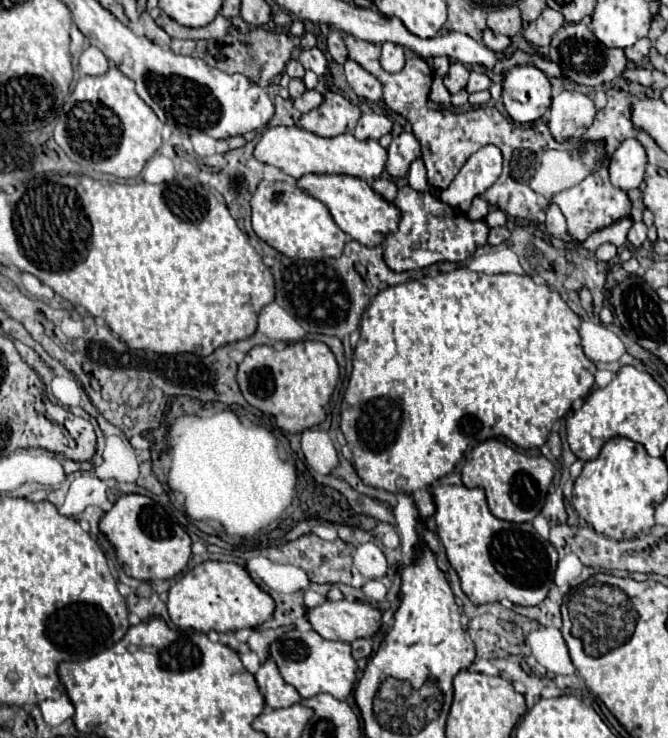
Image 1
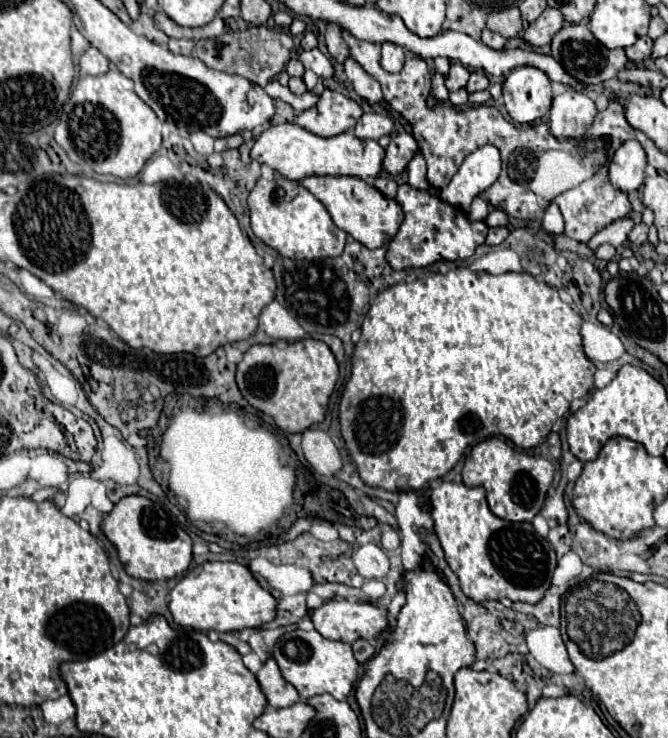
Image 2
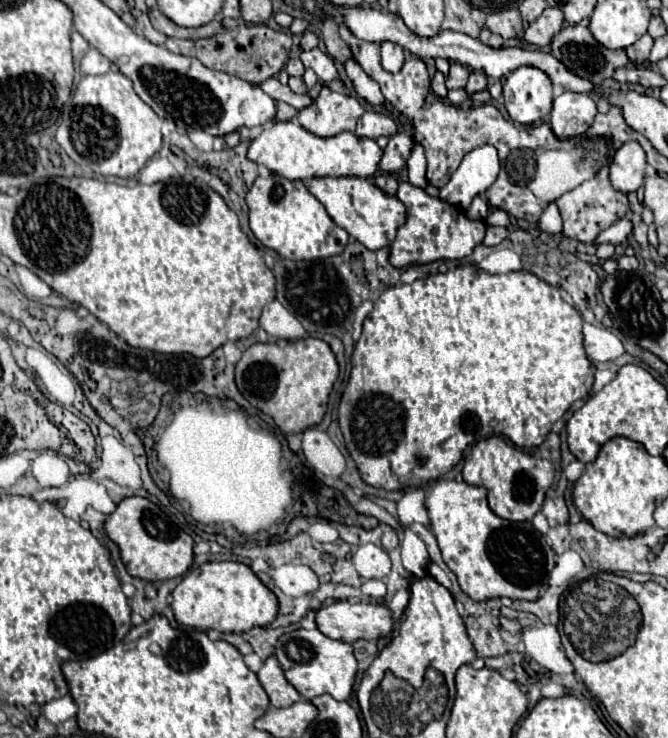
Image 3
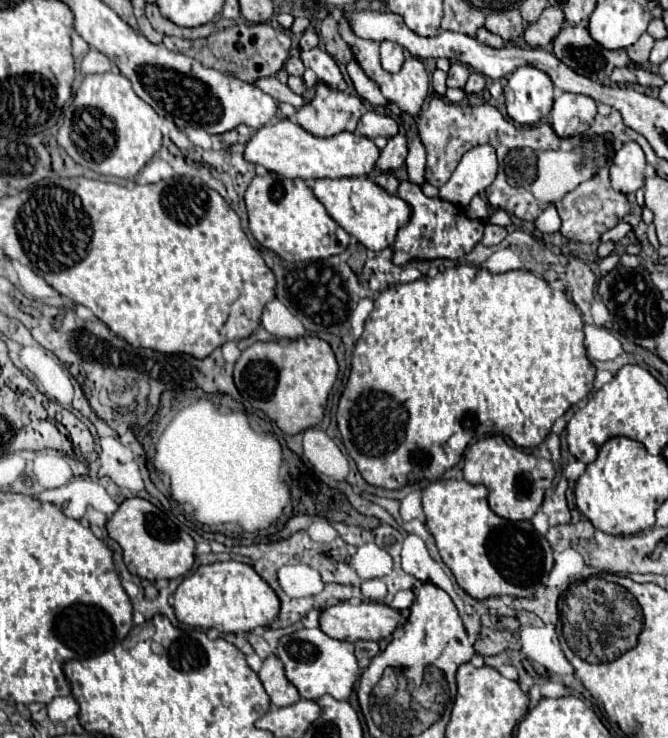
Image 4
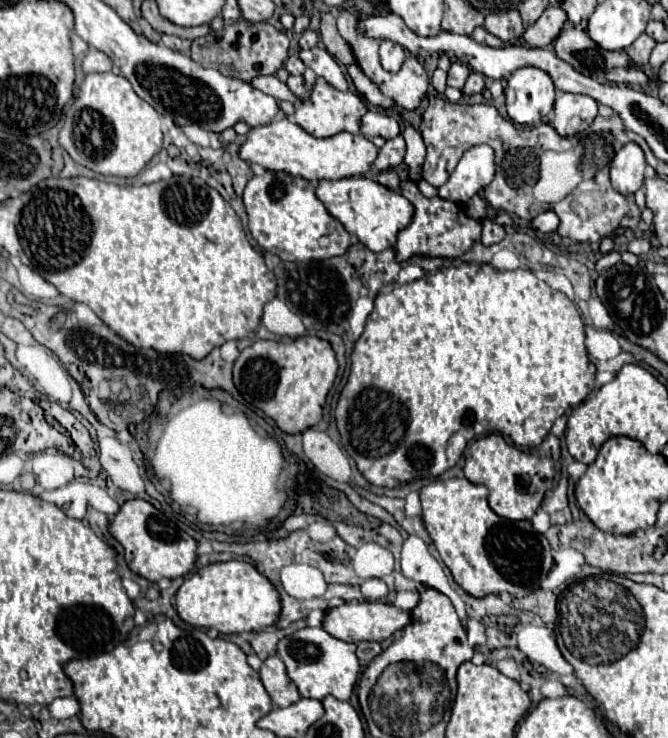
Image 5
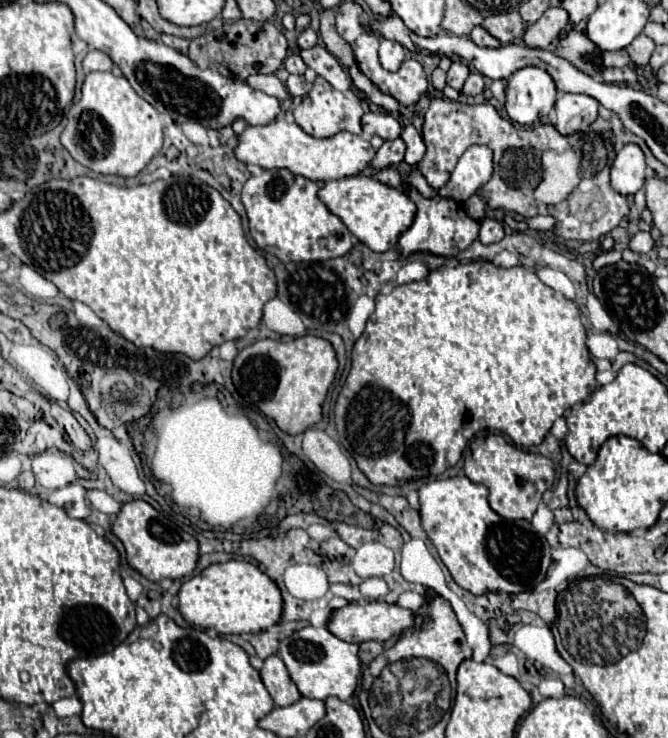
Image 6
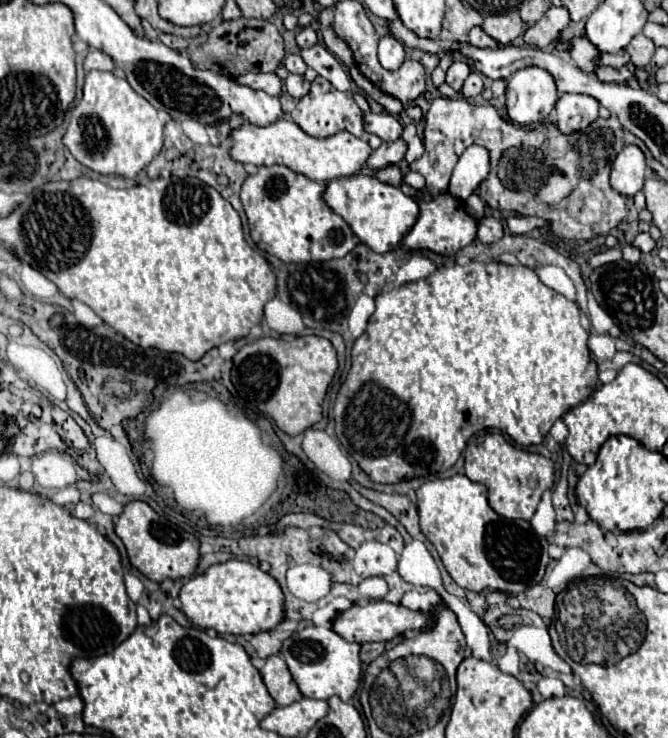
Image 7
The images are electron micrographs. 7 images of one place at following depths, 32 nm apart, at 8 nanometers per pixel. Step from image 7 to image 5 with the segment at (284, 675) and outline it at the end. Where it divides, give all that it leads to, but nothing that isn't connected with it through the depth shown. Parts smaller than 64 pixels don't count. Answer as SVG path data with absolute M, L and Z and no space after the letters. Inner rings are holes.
M268 656L260 670L260 680L268 690L274 706L290 706L300 700L296 684L288 678L286 666L278 656Z

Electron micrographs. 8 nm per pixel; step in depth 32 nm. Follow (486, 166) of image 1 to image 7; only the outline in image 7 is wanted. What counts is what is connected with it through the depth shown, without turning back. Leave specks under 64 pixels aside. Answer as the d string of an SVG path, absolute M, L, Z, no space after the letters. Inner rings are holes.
M482 146L466 148L452 172L448 192L456 200L466 200L480 186L480 182L486 178L488 170L490 170L488 150Z

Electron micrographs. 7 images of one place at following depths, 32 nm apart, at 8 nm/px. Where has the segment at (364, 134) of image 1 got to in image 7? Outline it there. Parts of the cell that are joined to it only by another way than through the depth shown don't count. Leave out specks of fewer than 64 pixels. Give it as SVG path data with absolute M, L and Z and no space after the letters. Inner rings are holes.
M388 112L364 114L364 130L368 134L380 136L382 142L394 142L402 136L402 124Z

